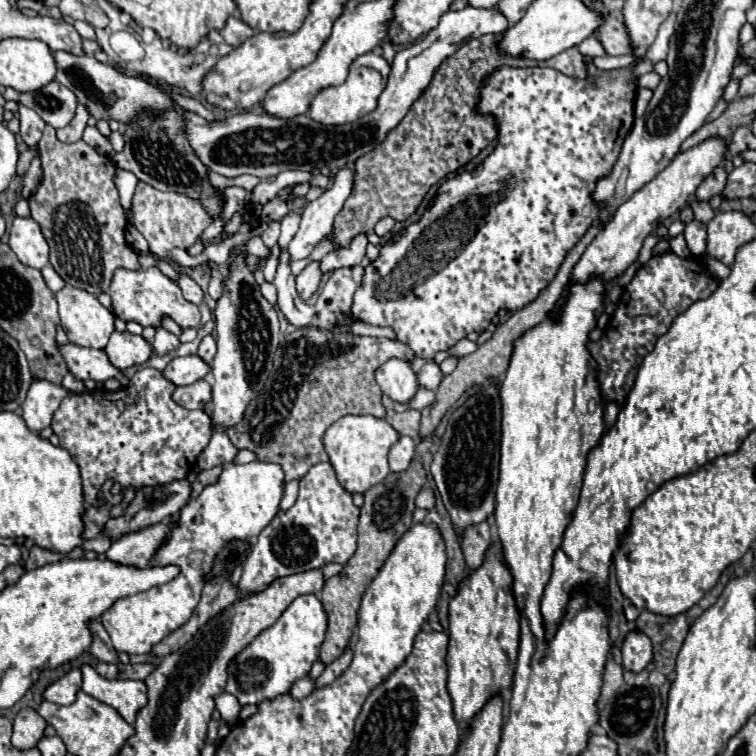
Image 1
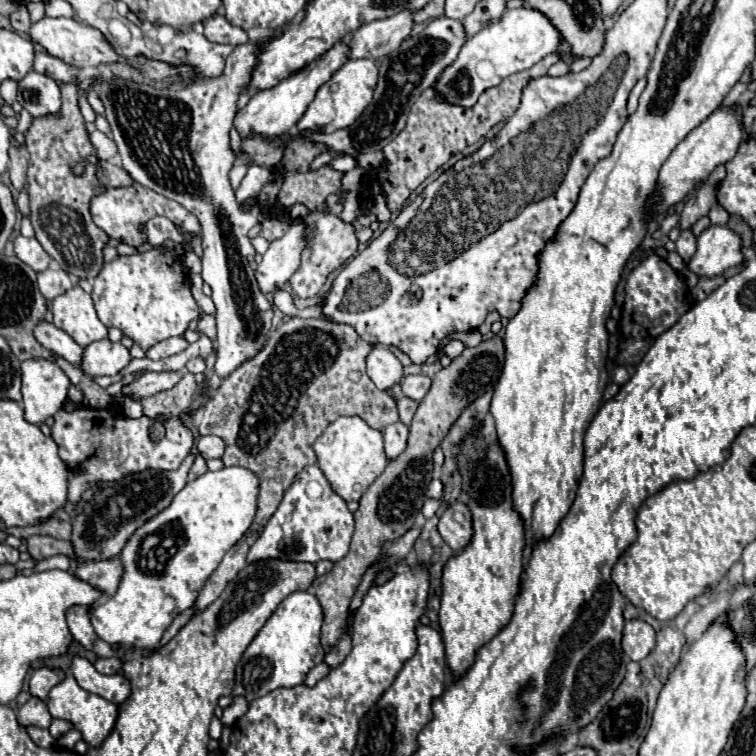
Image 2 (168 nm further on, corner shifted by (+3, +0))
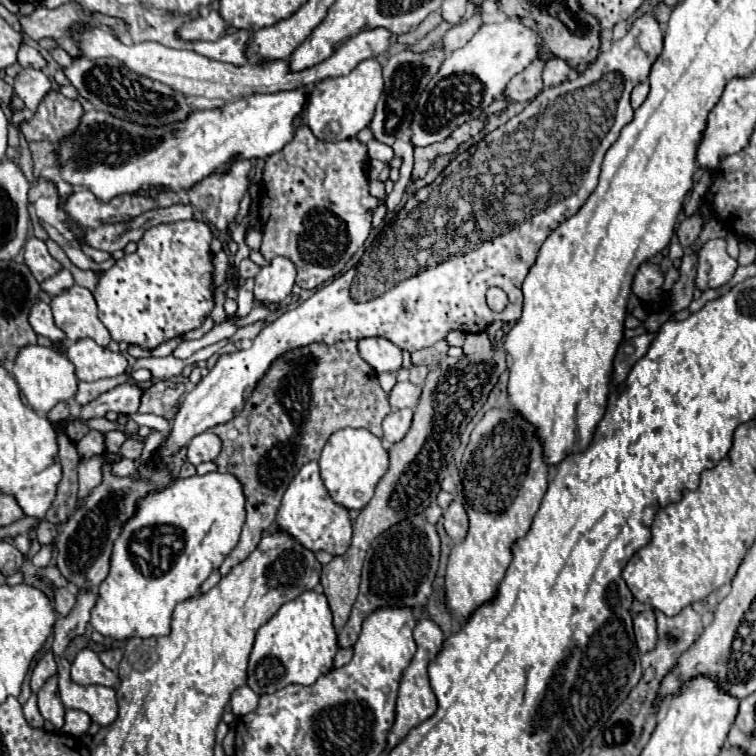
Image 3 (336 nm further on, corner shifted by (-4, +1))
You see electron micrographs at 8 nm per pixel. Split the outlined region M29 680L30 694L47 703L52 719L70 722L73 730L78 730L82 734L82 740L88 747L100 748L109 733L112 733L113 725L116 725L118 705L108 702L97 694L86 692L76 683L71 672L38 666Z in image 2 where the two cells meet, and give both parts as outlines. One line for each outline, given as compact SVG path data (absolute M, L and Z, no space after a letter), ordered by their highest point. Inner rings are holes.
M38 666L29 679L30 694L45 703L49 702L49 693L52 691L52 688L60 684L60 681L64 680L67 673L67 671L63 670Z
M68 672L64 680L60 681L49 693L49 702L47 702L48 712L52 719L66 720L72 724L73 730L78 730L82 734L82 740L88 744L88 747L100 748L104 740L112 733L113 725L117 720L117 704L112 704L108 700L86 692L76 683L76 679Z

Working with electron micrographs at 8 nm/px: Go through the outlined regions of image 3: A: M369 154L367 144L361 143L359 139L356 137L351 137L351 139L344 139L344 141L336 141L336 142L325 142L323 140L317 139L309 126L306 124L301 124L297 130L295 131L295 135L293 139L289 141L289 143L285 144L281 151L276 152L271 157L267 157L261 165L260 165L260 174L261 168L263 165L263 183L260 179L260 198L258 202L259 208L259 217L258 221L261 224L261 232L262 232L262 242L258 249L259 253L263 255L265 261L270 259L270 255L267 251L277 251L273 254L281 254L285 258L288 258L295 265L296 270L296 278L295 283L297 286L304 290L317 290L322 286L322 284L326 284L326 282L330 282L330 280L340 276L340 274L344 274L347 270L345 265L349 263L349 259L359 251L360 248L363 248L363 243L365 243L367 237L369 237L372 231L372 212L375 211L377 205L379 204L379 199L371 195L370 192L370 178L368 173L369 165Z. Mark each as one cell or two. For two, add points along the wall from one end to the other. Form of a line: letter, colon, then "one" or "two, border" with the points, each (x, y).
A: one

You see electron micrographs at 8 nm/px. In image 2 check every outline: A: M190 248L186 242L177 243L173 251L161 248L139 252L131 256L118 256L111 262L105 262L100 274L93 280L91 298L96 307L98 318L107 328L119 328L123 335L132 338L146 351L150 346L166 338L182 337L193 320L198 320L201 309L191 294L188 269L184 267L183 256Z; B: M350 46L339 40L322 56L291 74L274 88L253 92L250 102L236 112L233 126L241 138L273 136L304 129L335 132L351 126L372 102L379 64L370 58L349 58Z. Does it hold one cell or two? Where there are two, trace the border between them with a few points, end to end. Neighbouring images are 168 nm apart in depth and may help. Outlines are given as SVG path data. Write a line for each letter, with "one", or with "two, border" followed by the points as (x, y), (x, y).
A: one
B: two, border (349, 58), (315, 92), (292, 130)

